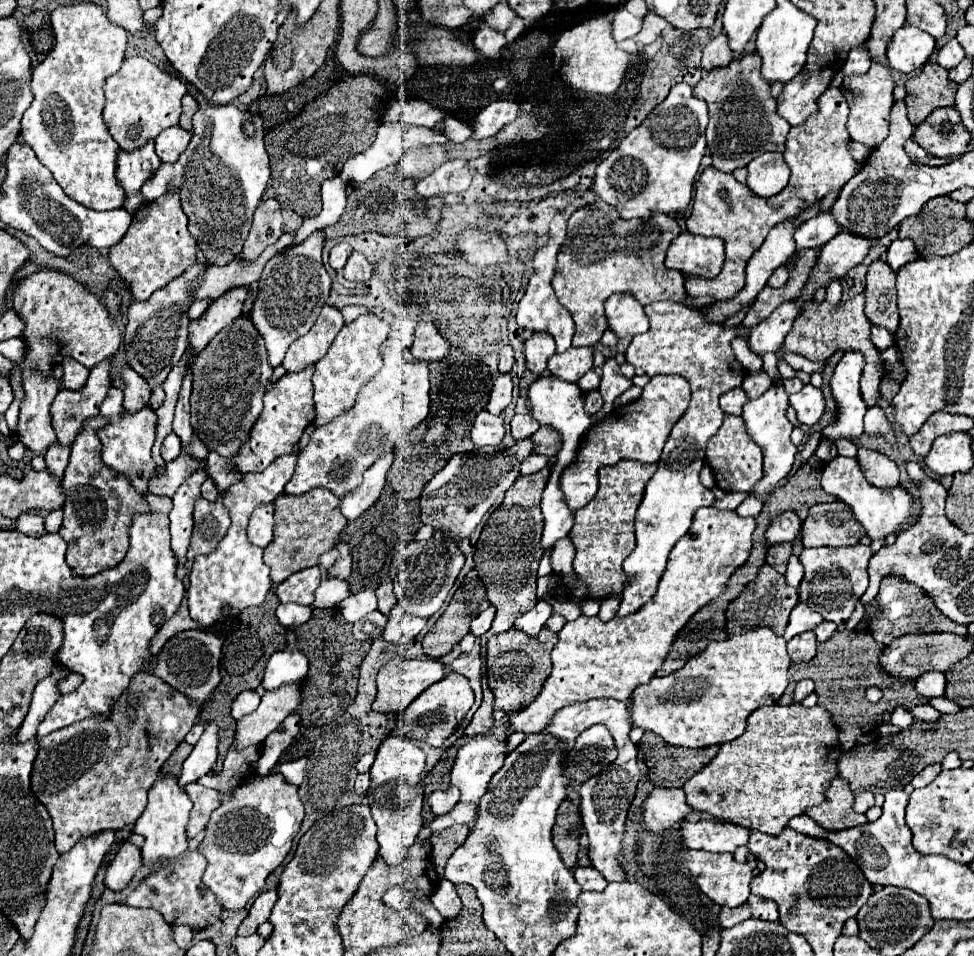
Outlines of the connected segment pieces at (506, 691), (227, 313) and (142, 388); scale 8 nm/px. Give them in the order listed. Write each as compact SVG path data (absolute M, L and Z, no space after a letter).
M546 626L542 628L538 638L528 638L524 632L512 628L488 640L486 670L488 670L488 686L494 694L494 710L516 712L530 706L536 700L546 678L552 672L550 652L556 646L556 640L558 634L550 632Z
M248 286L232 288L230 292L226 292L226 296L214 300L200 320L192 320L188 344L192 346L194 354L204 350L214 334L218 334L224 326L232 324L232 320L236 320L242 314L242 306L244 300L248 298L248 290L250 290Z
M132 368L124 370L124 380L126 380L124 412L134 414L134 412L146 408L148 400L150 400L150 390L146 388L146 380L142 380L142 376L138 376Z

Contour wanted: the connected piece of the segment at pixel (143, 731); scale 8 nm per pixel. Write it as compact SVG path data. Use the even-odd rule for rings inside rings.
M146 672L134 676L130 692L124 692L116 702L110 716L94 716L44 738L38 738L38 756L32 766L30 788L34 796L46 806L56 832L56 850L60 854L68 852L80 838L92 836L108 828L124 828L132 824L146 808L146 792L158 778L162 764L184 740L188 730L194 726L200 714L198 704L176 688L168 686L164 680Z

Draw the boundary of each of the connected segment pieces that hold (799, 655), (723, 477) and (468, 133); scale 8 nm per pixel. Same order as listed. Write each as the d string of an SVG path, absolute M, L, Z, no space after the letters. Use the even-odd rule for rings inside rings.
M802 632L788 640L788 654L794 662L812 660L816 654L816 636L814 632Z
M726 416L720 430L710 438L706 448L706 460L714 472L716 486L724 492L750 494L754 484L762 480L762 450L746 436L746 426L740 416Z
M446 116L442 120L442 134L452 142L466 142L468 138L472 138L472 128L460 118Z

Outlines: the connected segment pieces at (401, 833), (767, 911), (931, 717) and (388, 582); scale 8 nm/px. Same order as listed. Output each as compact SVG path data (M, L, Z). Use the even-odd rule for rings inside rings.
M392 734L378 746L374 764L370 768L370 788L366 792L366 798L378 826L378 856L392 868L402 866L402 862L408 860L408 850L416 842L416 836L425 824L421 814L424 788L420 784L424 762L424 750L420 750L410 738Z
M750 894L748 904L752 908L752 916L754 918L758 918L758 920L770 920L770 922L778 920L778 908L776 908L776 904L772 900L766 900L766 898Z
M916 706L914 710L910 710L912 716L916 720L922 720L922 728L924 730L934 730L934 722L938 720L938 712L932 706Z
M386 578L378 590L376 590L376 596L378 596L378 610L382 614L390 614L390 610L394 608L396 604L396 594L394 594L394 584L392 584L392 578Z

